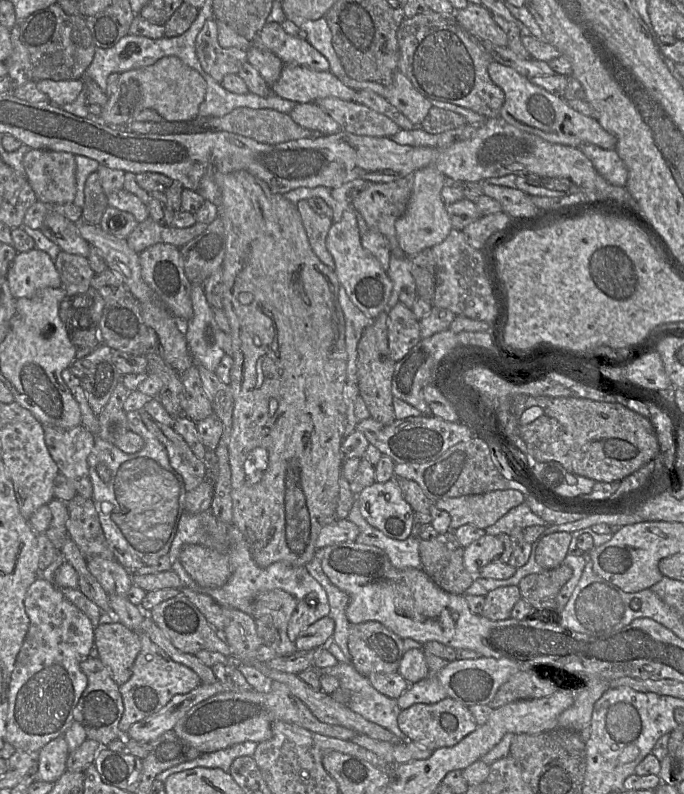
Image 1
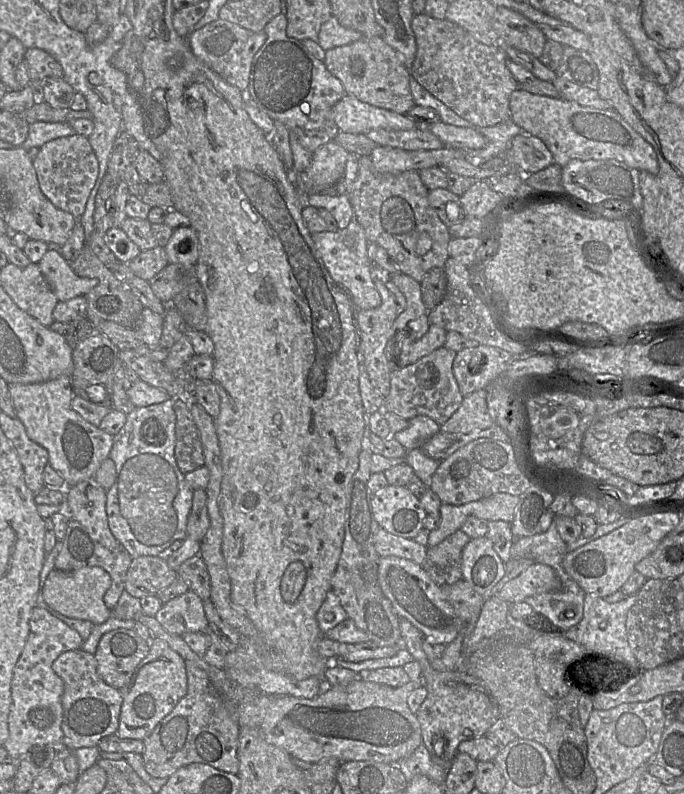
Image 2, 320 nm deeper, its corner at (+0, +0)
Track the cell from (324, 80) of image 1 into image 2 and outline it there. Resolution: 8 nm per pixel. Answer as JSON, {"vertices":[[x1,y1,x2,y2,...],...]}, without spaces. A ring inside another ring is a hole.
{"vertices":[[346,94,334,105,333,118,341,132,350,134,366,135,368,132,377,129,411,130,416,127,423,127,419,126,418,121,411,119,408,115,401,115,387,109,375,107,349,94]]}

